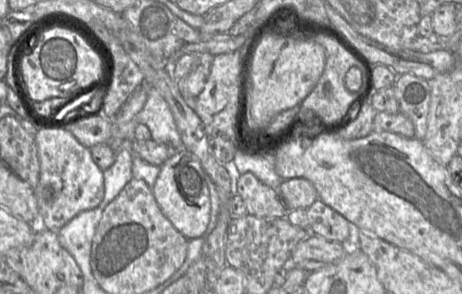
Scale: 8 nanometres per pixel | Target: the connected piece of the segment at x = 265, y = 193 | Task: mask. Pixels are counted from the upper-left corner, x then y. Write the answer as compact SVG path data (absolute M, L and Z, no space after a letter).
M251 172L240 175L235 193L242 198L247 214L259 218L282 218L288 212L276 192Z

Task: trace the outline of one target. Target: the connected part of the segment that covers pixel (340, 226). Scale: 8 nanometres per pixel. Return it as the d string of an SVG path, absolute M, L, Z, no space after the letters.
M317 199L307 209L309 230L329 241L345 242L350 233L350 223L341 214Z

